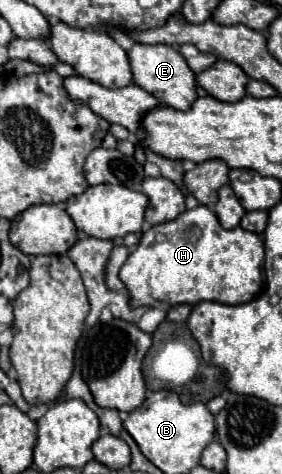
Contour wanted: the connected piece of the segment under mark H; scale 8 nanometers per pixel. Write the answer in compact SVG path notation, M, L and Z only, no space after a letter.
M208 206L182 212L178 218L156 224L142 234L138 248L120 270L120 280L130 290L130 304L170 308L176 304L198 304L202 300L222 304L244 304L264 288L264 242L256 232L240 226L226 230Z

